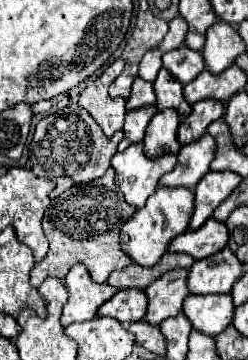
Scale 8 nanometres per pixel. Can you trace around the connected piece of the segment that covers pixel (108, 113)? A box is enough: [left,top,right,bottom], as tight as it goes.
[79,59,125,139]

